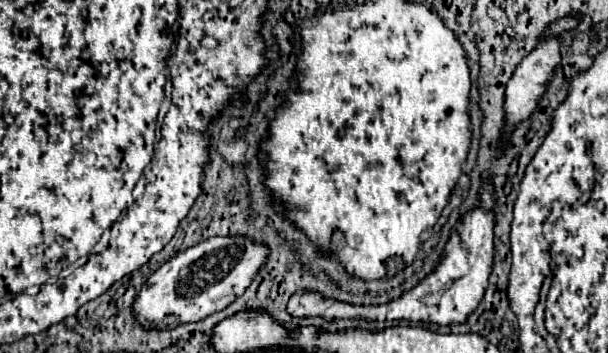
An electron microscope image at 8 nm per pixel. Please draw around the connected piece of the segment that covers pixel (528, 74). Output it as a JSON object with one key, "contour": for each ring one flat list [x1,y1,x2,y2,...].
{"contour":[[561,18,559,22,551,24,549,30,547,30,547,36,545,40,517,66,513,78,507,82,507,90,505,90,505,130,509,132,517,122,525,120,535,108,537,108,537,102,545,90,545,84,553,78,553,68,559,64,559,38,557,34,565,32,565,30,571,30,577,26,577,20,575,18]]}

